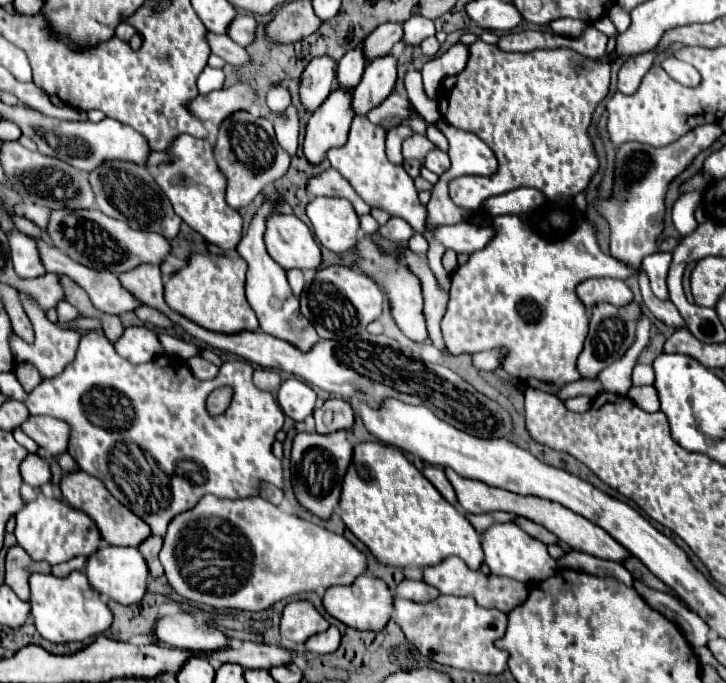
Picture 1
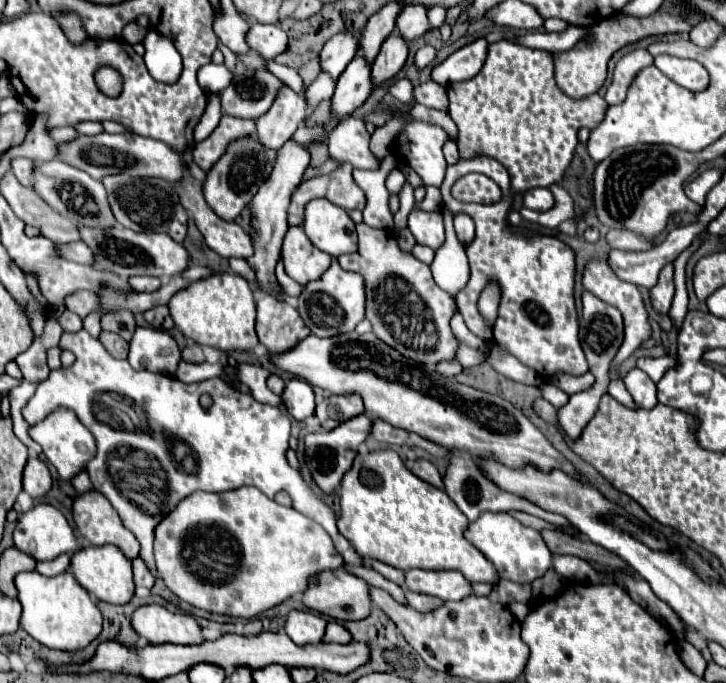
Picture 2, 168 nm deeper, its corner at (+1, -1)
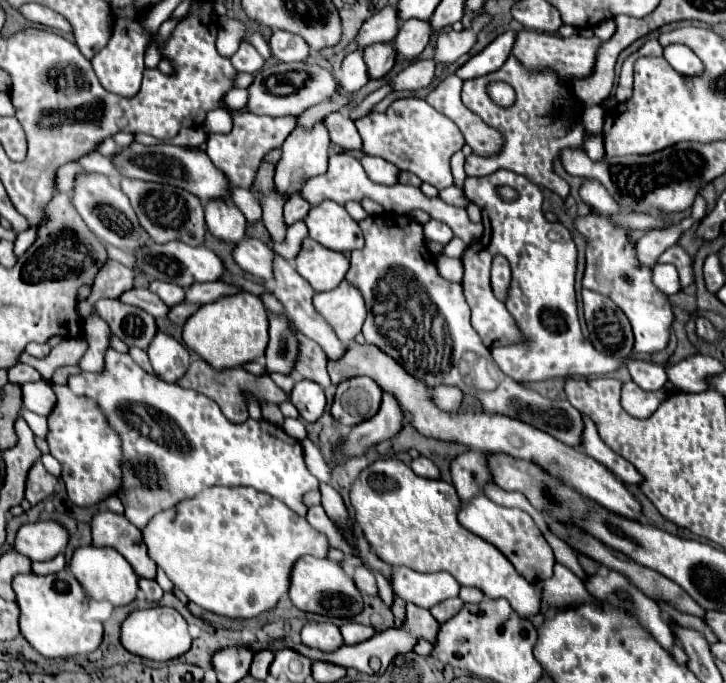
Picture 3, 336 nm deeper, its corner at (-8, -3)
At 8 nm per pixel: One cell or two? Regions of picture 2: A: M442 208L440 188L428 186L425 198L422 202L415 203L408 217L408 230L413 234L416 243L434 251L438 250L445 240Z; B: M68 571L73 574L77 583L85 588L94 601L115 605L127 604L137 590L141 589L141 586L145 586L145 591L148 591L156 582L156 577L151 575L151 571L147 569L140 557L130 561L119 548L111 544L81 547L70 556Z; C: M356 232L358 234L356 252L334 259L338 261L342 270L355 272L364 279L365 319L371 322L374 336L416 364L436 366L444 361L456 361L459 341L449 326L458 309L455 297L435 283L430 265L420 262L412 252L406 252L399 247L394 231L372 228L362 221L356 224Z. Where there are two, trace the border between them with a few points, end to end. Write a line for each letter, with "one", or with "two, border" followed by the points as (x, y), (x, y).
A: two, border (414, 209), (428, 211), (441, 211)
B: two, border (132, 561), (132, 580), (138, 588)
C: one

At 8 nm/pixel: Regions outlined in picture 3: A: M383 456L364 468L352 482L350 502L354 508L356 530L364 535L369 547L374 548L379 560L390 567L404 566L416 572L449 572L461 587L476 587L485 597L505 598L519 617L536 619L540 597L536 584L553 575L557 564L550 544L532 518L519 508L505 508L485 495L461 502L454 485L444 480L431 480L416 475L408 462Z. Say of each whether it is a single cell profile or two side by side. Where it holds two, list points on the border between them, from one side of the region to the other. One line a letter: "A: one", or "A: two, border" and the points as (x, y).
A: two, border (461, 502), (457, 520), (469, 531), (491, 543), (518, 572), (535, 584)

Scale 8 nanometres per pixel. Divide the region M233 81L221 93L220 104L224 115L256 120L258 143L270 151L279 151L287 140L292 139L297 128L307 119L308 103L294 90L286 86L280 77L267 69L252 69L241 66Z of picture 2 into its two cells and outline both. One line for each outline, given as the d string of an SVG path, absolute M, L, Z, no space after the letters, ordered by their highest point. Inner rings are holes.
M241 66L233 81L221 93L220 104L224 115L256 120L271 109L280 88L286 82L267 69Z
M285 86L266 114L256 118L258 143L270 151L279 151L292 139L297 128L307 119L308 103L294 90Z

